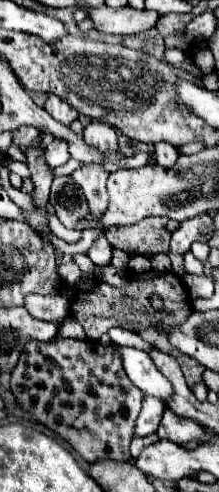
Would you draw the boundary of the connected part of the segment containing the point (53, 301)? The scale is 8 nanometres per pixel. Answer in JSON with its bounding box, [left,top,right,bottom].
[23,294,69,322]

